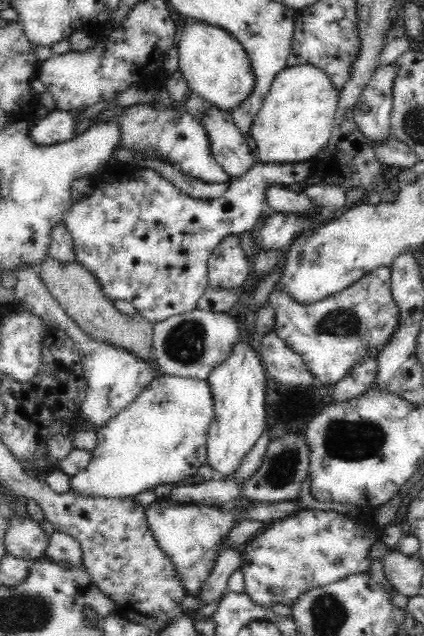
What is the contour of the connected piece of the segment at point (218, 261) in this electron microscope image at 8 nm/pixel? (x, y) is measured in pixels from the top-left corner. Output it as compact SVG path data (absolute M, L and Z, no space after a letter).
M239 235L223 238L208 260L208 283L210 287L234 289L244 283L248 275L248 258L241 248Z

